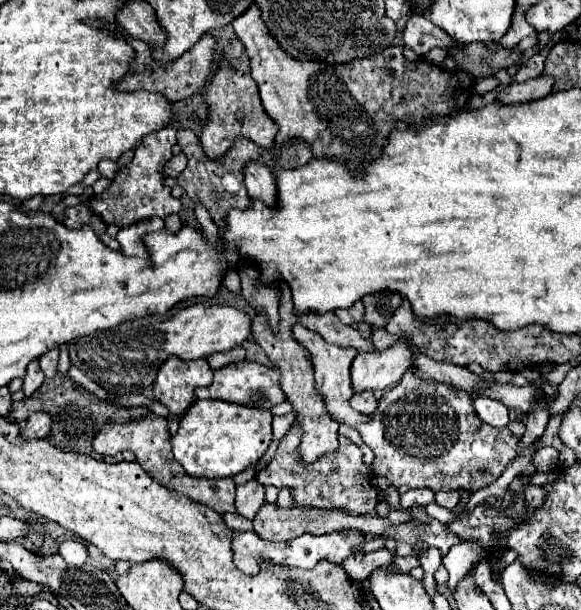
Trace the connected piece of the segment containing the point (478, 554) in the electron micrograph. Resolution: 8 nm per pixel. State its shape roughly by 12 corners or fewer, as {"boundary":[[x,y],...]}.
{"boundary":[[459,542],[443,564],[449,570],[447,588],[471,572],[473,564],[485,562],[489,552],[477,542]]}

